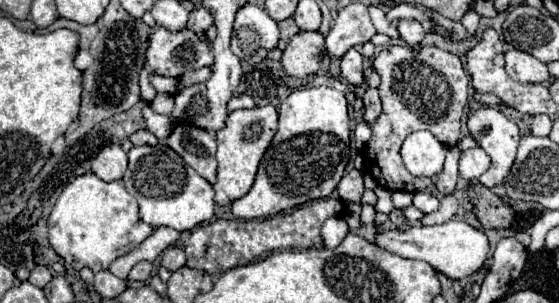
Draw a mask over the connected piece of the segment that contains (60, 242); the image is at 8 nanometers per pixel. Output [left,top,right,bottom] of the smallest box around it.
[48,174,152,272]

